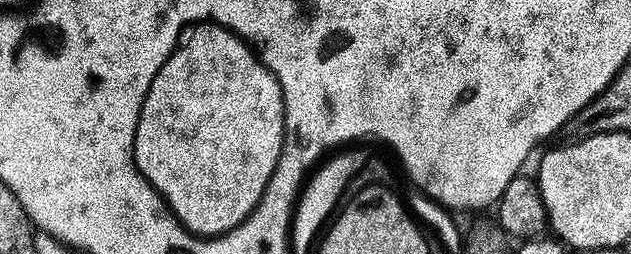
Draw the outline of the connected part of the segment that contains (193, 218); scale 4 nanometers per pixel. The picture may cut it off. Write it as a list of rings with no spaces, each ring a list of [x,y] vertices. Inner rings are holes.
[[[202,21],[184,26],[176,50],[166,59],[166,63],[162,63],[158,75],[154,75],[154,81],[150,83],[150,91],[146,91],[143,99],[144,102],[138,115],[138,127],[134,135],[134,159],[140,174],[164,196],[165,203],[172,208],[172,214],[184,224],[184,228],[195,233],[197,237],[218,237],[221,233],[228,233],[234,227],[242,224],[262,199],[262,191],[266,191],[266,183],[270,183],[270,175],[274,175],[274,167],[278,167],[278,159],[282,155],[284,96],[276,74],[271,73],[260,62],[260,58],[238,35],[234,35],[221,25]]]

